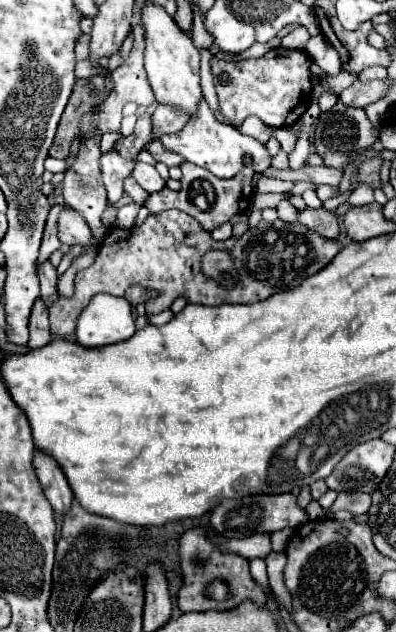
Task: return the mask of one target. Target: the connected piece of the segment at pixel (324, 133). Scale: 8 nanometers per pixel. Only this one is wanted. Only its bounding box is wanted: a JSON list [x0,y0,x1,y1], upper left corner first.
[315,102,379,168]

